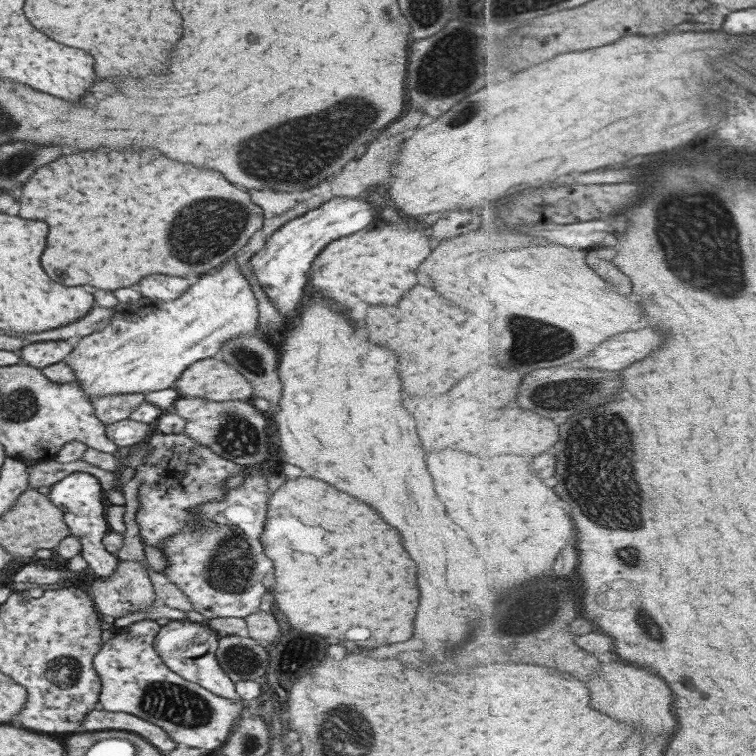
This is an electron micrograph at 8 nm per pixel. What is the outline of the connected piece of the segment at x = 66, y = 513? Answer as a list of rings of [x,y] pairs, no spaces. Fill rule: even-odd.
[[[72,472],[51,485],[46,495],[51,504],[62,509],[63,522],[68,526],[69,534],[78,538],[80,542],[78,553],[87,563],[89,570],[93,570],[97,577],[108,577],[120,561],[114,554],[107,552],[102,543],[102,538],[109,528],[103,512],[105,492],[97,478],[87,472]]]

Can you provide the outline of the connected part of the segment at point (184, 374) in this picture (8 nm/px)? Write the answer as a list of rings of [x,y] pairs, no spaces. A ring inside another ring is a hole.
[[[218,358],[193,362],[181,371],[173,388],[183,397],[202,398],[213,402],[250,401],[251,383],[238,370]]]

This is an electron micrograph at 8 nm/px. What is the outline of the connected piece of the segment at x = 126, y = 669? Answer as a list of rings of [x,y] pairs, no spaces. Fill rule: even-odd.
[[[155,621],[133,622],[116,628],[115,636],[99,648],[92,660],[92,667],[101,681],[96,708],[132,714],[155,724],[177,745],[204,752],[216,750],[227,738],[245,704],[212,694],[209,689],[183,680],[167,668],[151,644],[159,628]]]

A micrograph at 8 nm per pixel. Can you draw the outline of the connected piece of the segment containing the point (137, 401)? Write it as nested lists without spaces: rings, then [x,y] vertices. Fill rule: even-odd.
[[[143,393],[114,394],[100,397],[91,397],[95,418],[104,425],[128,419],[130,412],[144,402]]]

